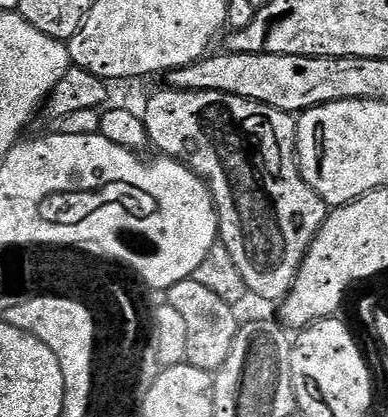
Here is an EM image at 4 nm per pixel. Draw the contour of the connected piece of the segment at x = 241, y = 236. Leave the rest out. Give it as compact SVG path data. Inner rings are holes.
M164 89L157 91L145 103L143 118L147 125L150 144L155 148L158 147L162 156L170 159L178 159L185 167L190 167L195 174L209 187L209 192L213 198L213 204L217 210L217 234L219 242L231 253L235 265L239 268L239 273L243 273L243 281L249 286L250 292L261 299L274 299L280 301L289 296L289 290L295 285L295 277L301 268L303 257L311 245L311 241L319 233L327 214L327 205L307 185L307 181L301 176L301 166L297 163L297 119L290 112L280 111L271 105L263 105L259 101L244 99L238 95L228 95L218 91L174 91Z

